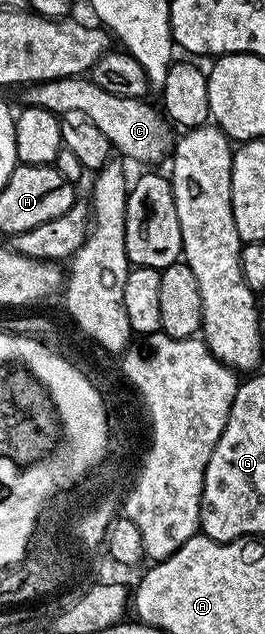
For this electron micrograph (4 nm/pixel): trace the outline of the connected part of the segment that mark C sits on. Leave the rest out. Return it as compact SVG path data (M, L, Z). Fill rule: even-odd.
M69 76L59 80L46 80L42 84L31 84L23 87L22 104L32 108L43 108L55 114L79 112L98 127L104 138L115 149L118 148L130 160L139 160L142 166L158 166L171 155L176 143L176 132L171 121L157 107L146 104L145 99L120 98L120 94L108 94L100 90L88 78ZM174 131L174 132L173 132ZM166 156L166 157L165 157Z

